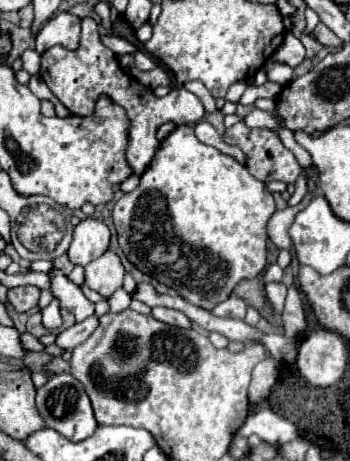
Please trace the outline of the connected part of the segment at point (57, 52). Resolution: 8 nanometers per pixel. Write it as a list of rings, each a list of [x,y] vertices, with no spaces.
[[[92,18],[82,20],[82,34],[76,52],[68,52],[64,46],[52,46],[42,54],[40,76],[46,82],[46,86],[60,98],[60,102],[68,106],[76,116],[94,114],[100,96],[110,98],[114,104],[126,110],[126,116],[130,120],[126,162],[134,176],[140,176],[154,158],[154,152],[158,148],[156,130],[160,124],[170,120],[178,126],[196,124],[204,116],[202,102],[186,88],[172,88],[172,92],[166,94],[164,98],[156,98],[154,94],[150,94],[148,88],[144,88],[144,84],[140,84],[132,76],[126,76],[126,72],[118,66],[116,54],[102,44],[98,34],[98,24]]]

